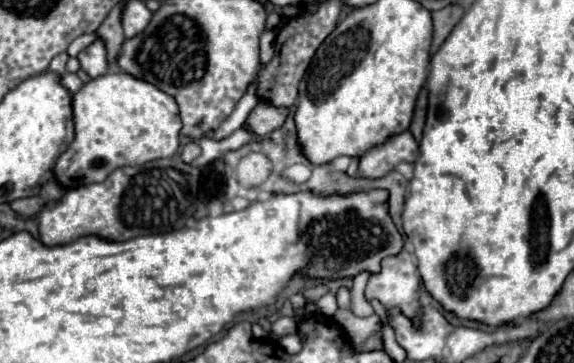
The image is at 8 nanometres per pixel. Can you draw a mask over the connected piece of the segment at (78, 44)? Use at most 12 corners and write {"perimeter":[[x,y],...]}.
{"perimeter":[[97,32],[75,38],[69,46],[69,56],[77,56],[99,36]]}

